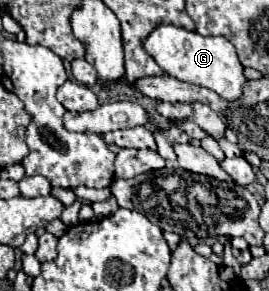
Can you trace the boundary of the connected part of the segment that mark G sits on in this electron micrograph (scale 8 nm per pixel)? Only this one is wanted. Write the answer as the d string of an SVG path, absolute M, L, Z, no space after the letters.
M159 24L143 42L145 52L159 64L159 68L183 82L205 86L217 92L225 100L237 100L241 96L245 76L243 66L239 68L239 58L235 48L225 38L205 38L199 32L189 32L173 24Z

